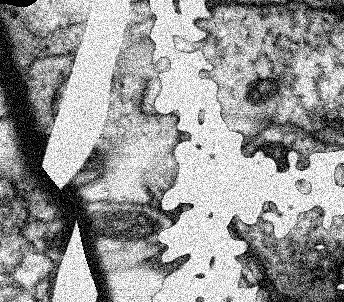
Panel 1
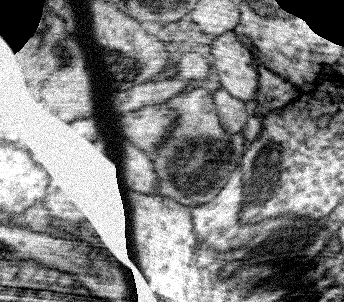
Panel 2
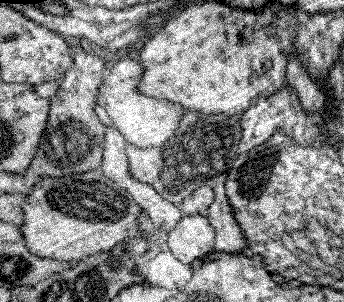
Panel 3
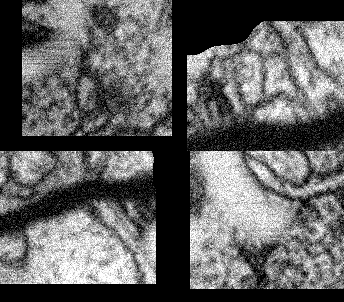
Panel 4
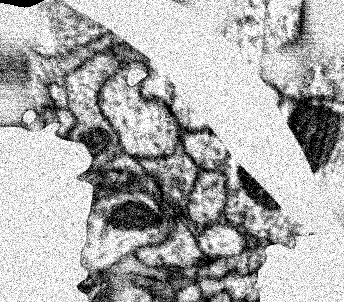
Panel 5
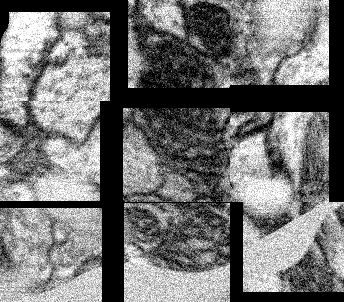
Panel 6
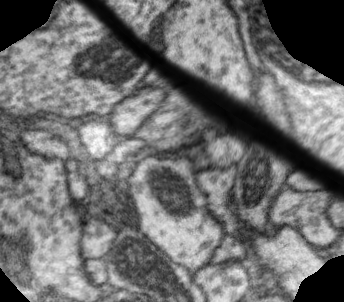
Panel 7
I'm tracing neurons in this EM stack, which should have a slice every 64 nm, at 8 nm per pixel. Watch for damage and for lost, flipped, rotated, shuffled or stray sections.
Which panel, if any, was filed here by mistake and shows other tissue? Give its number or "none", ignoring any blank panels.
none

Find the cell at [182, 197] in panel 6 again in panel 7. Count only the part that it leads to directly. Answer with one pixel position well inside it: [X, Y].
[187, 111]

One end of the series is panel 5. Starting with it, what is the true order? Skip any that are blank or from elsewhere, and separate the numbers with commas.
5, 7, 1, 4, 2, 3, 6

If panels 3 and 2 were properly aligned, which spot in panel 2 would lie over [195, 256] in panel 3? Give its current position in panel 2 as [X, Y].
[240, 45]

